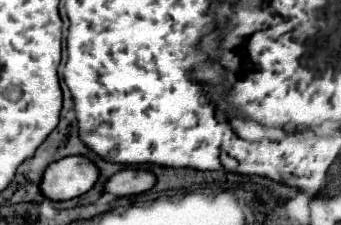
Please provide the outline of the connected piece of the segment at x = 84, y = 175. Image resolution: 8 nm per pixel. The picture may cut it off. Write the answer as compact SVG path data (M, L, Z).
M74 155L52 163L42 177L42 193L54 201L66 201L84 195L100 179L100 169L86 157Z

